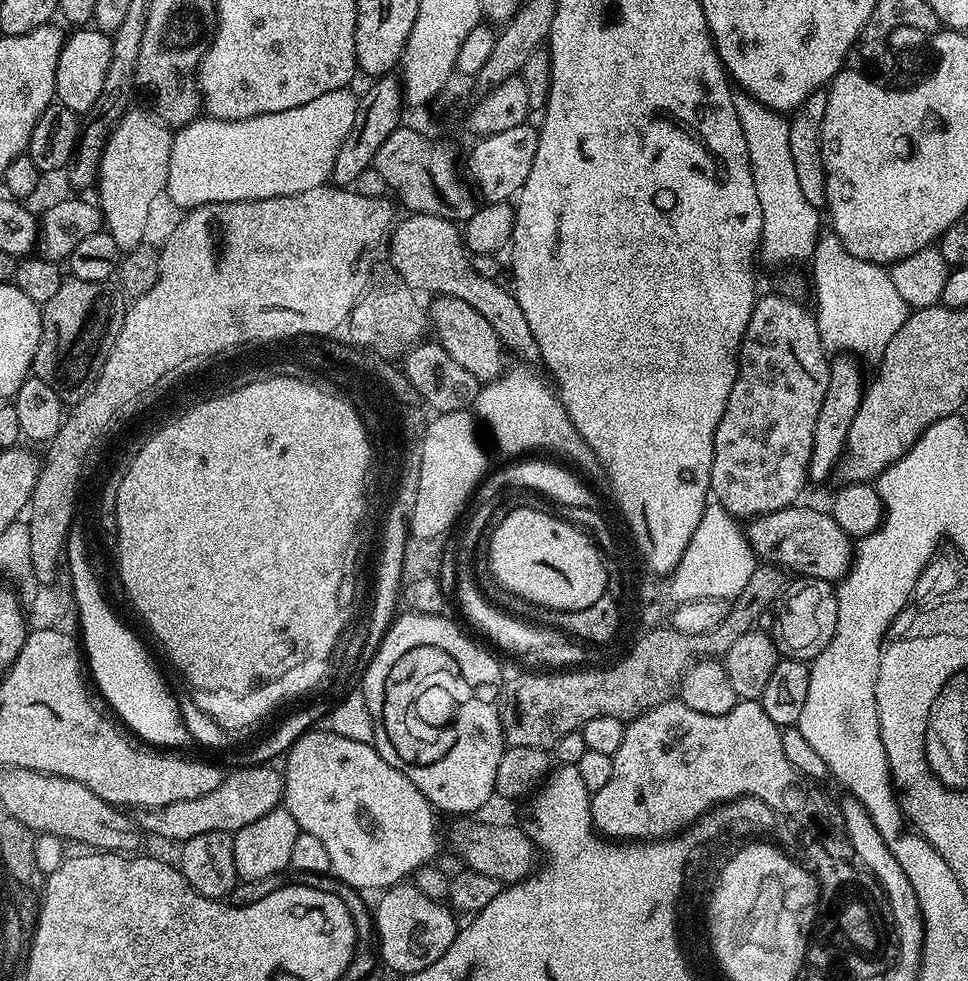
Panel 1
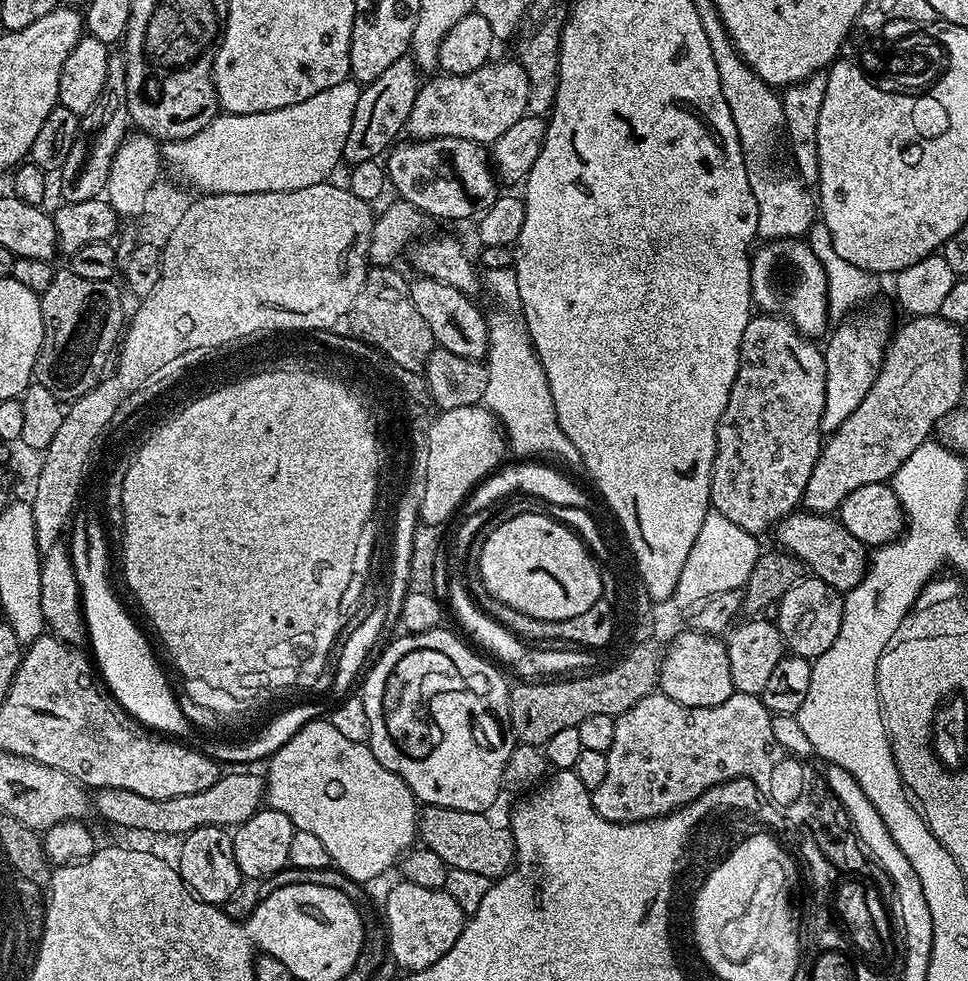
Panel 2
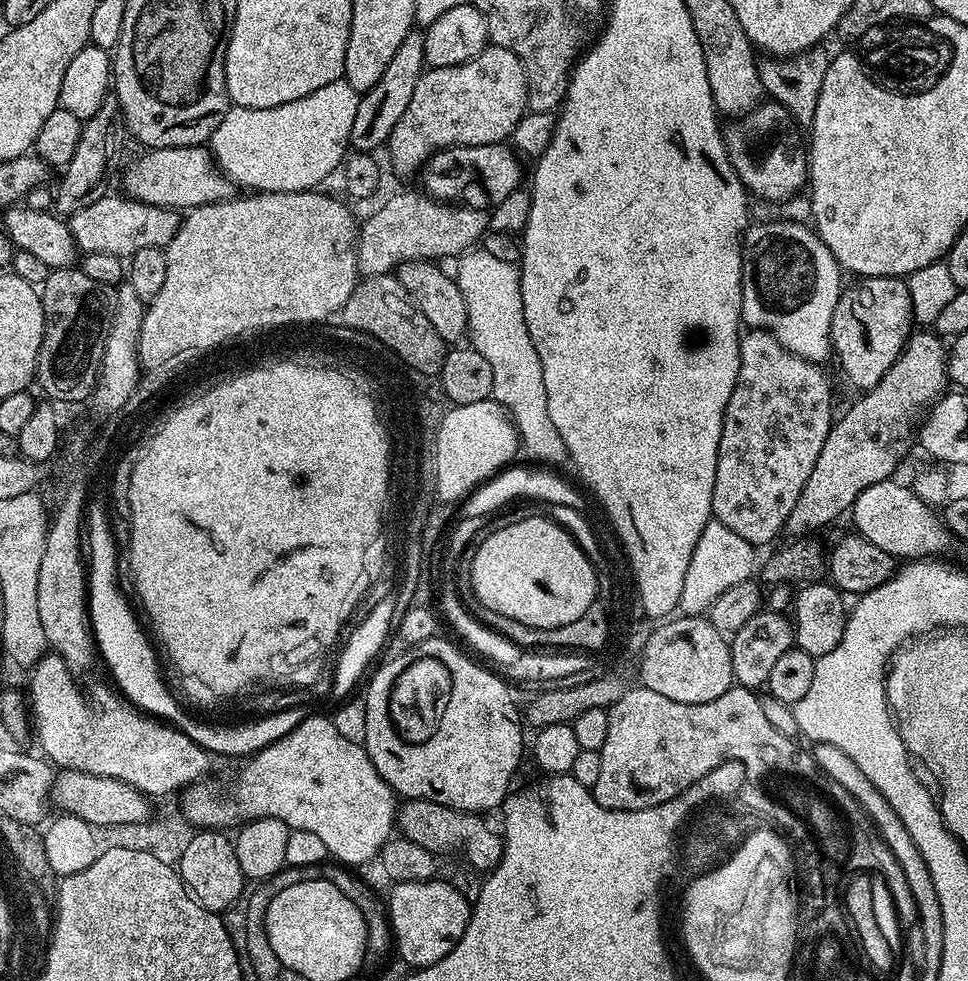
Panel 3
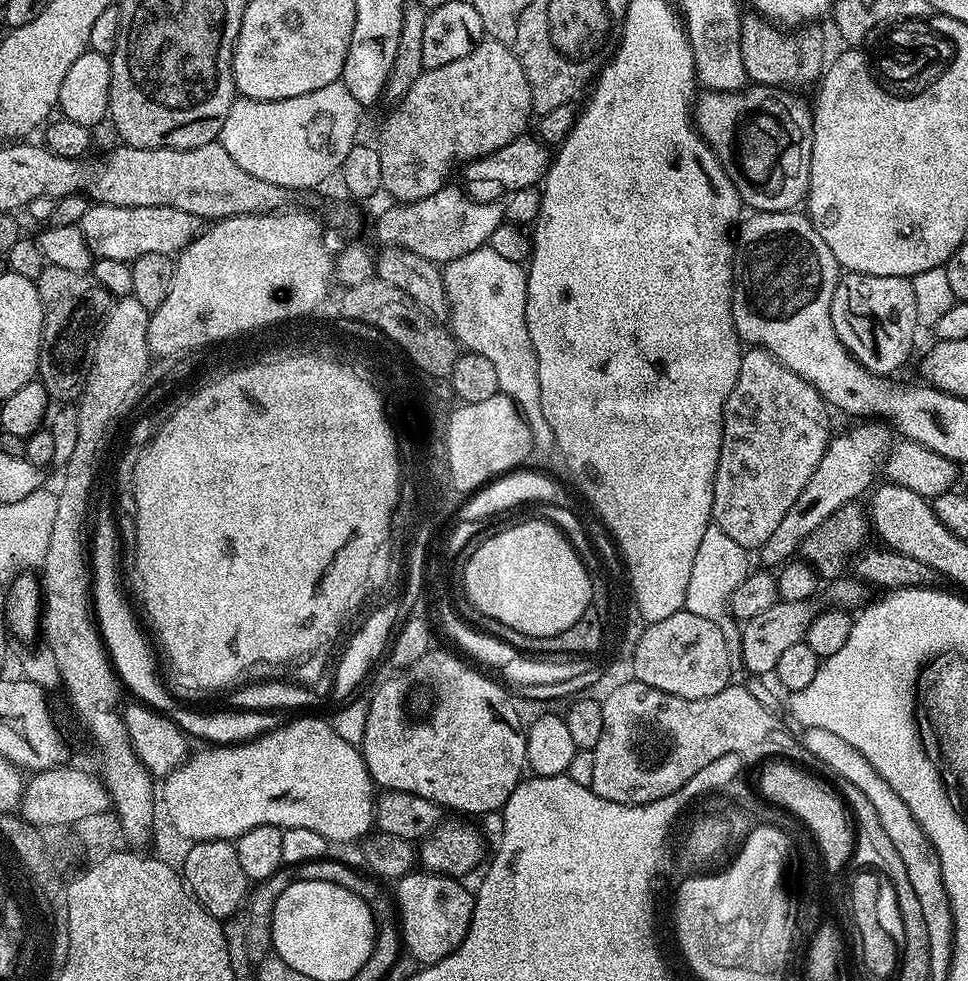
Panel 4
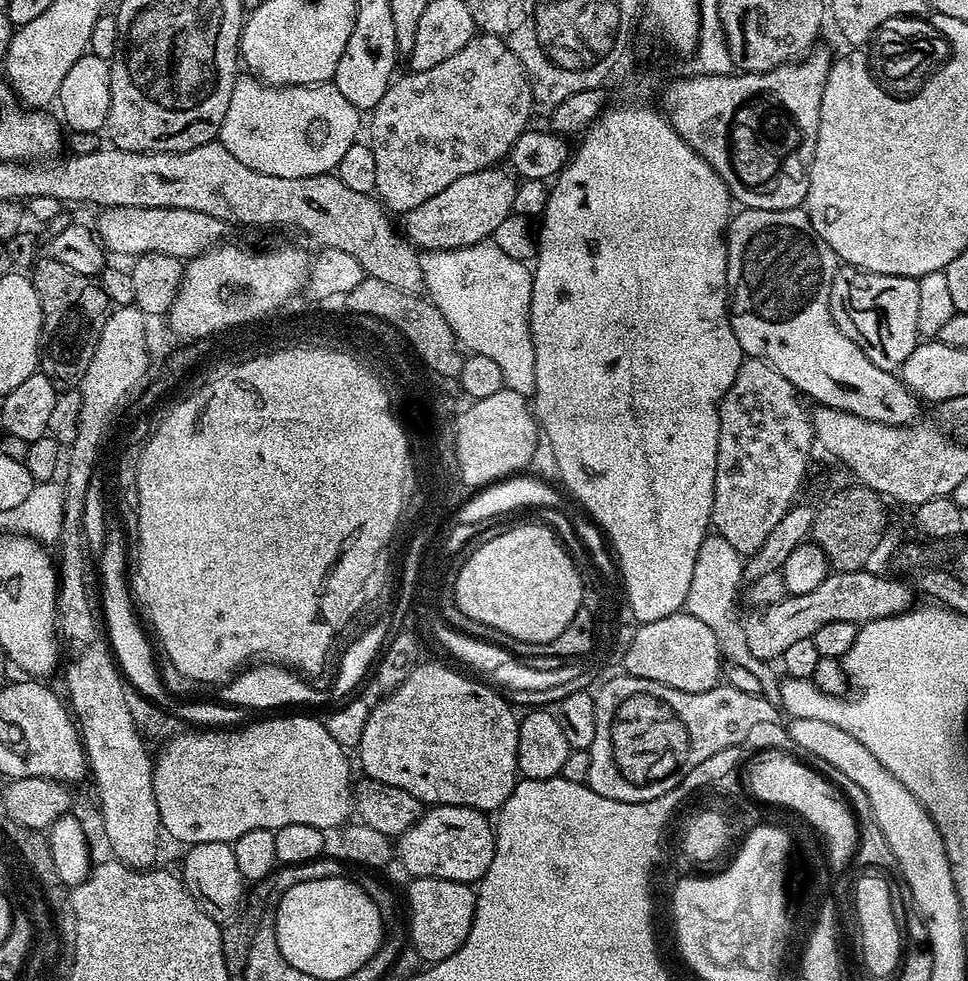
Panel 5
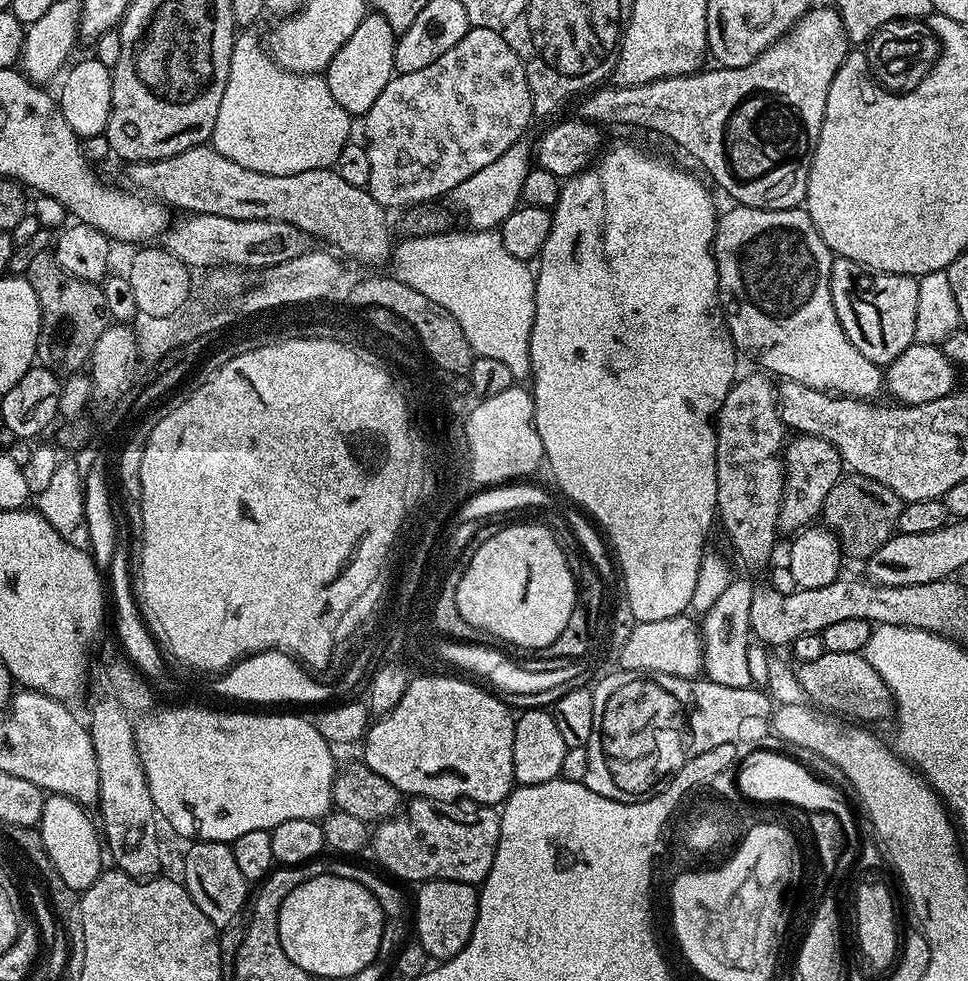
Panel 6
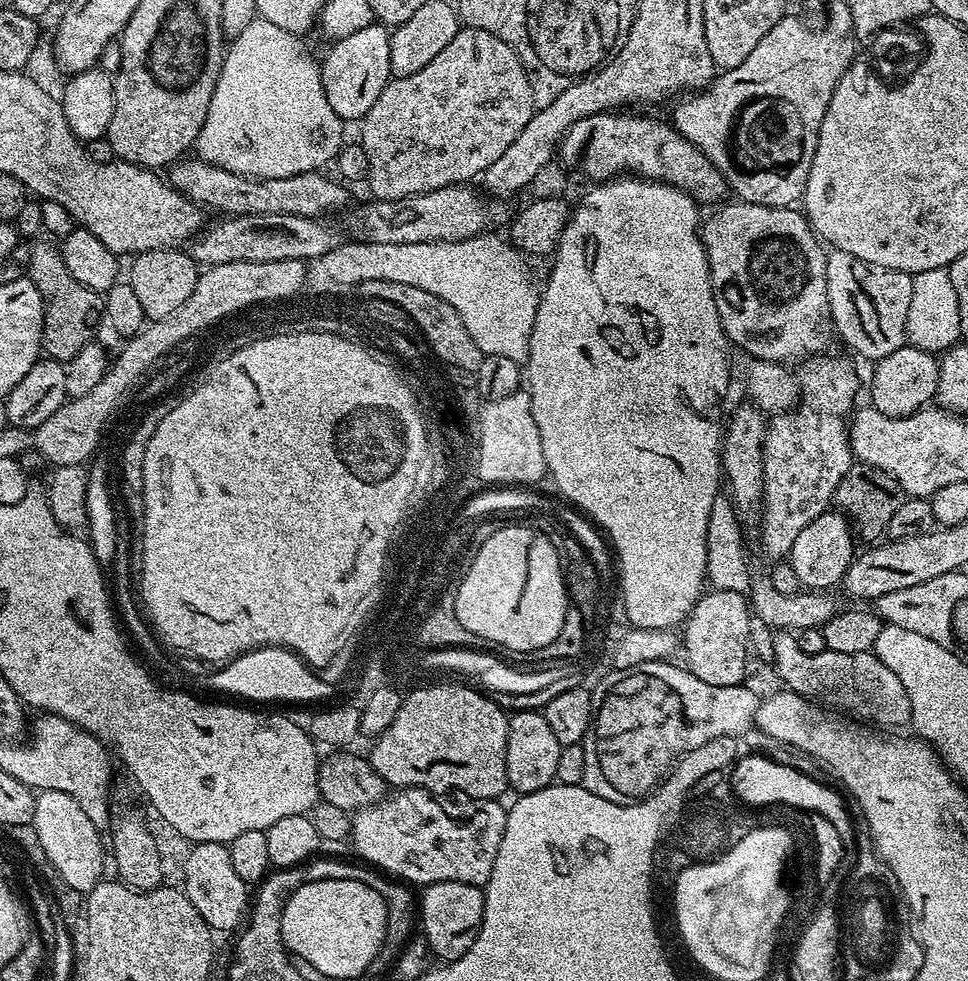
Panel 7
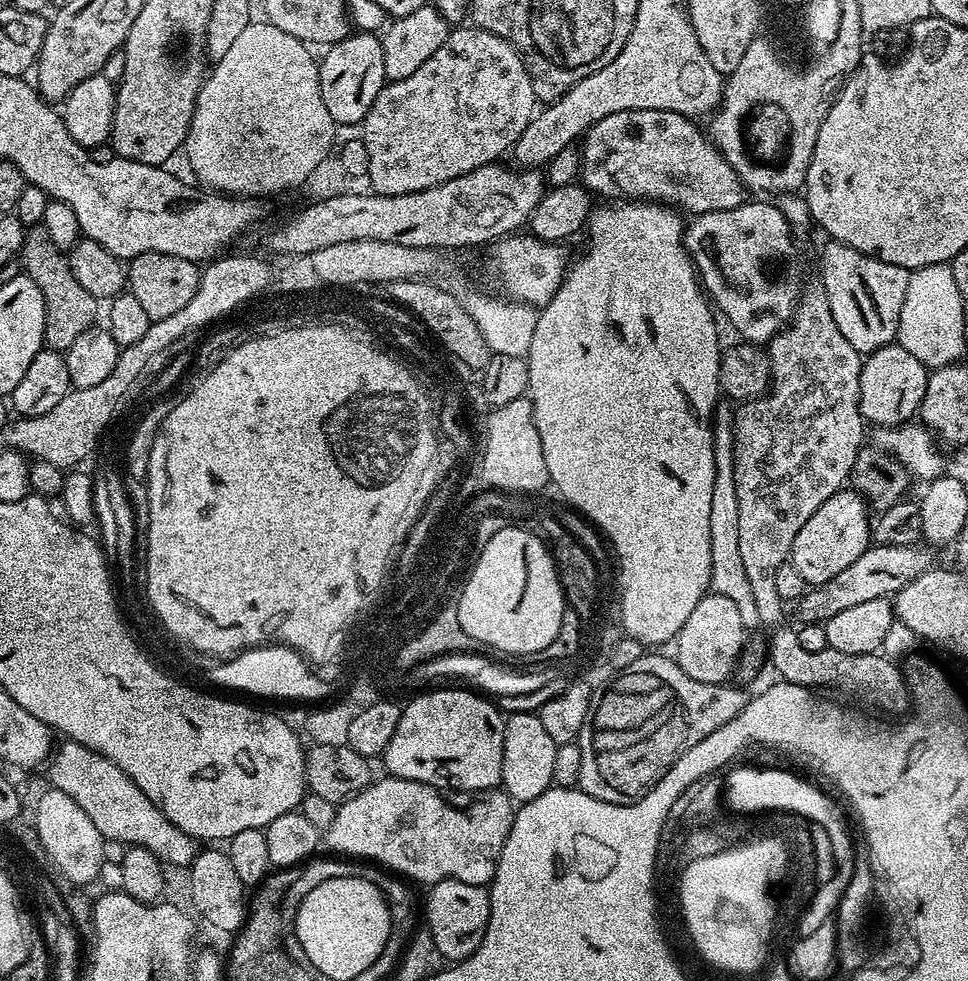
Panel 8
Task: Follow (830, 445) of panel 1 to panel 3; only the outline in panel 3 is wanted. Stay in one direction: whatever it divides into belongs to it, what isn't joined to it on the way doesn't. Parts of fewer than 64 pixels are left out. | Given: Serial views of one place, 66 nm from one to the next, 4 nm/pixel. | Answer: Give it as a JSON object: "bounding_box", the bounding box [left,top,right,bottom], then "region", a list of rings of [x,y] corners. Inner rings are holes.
{"bounding_box":[832,276,914,390],"region":[[[866,276],[841,291],[832,319],[832,351],[844,376],[859,390],[875,387],[899,358],[914,328],[907,283],[895,276]]]}

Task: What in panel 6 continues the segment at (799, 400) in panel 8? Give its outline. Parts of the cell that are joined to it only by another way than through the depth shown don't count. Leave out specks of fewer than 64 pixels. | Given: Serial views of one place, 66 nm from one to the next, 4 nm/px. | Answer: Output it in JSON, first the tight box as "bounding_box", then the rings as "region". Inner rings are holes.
{"bounding_box":[777,435,842,533],"region":[[[797,435],[796,440],[789,441],[784,452],[785,461],[785,492],[780,505],[779,522],[777,527],[786,532],[797,533],[812,520],[821,515],[826,502],[826,494],[834,490],[834,486],[842,475],[842,461],[838,450],[830,442],[817,436]]]}

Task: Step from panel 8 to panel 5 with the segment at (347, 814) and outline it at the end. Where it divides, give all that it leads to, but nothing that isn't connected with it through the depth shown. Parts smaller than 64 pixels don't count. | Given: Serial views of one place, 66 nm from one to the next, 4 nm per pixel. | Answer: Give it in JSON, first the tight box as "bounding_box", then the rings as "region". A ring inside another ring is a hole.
{"bounding_box":[394,804,496,885],"region":[[[437,804],[429,807],[418,822],[411,824],[395,841],[394,847],[398,864],[400,860],[401,866],[409,872],[409,877],[433,876],[475,885],[486,874],[486,870],[490,870],[490,862],[494,862],[496,834],[493,821],[477,808],[463,808],[461,804]]]}

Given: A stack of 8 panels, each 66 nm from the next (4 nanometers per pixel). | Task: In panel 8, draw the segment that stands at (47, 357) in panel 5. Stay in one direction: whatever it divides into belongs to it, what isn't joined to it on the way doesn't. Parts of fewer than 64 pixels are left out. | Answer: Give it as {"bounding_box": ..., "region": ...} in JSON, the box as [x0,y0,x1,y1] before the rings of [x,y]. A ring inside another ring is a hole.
{"bounding_box":[18,226,98,352],"region":[[[32,226],[25,231],[24,241],[20,247],[18,264],[24,267],[21,268],[23,275],[29,276],[34,282],[34,286],[38,286],[38,290],[42,290],[42,298],[44,299],[45,345],[54,349],[55,352],[67,352],[70,346],[74,346],[74,338],[78,338],[78,334],[82,334],[87,328],[91,328],[97,323],[96,308],[98,308],[98,302],[94,298],[94,294],[89,294],[87,290],[75,280],[74,270],[70,270],[67,255],[65,255],[58,246],[54,246],[50,234],[43,226]]]}

